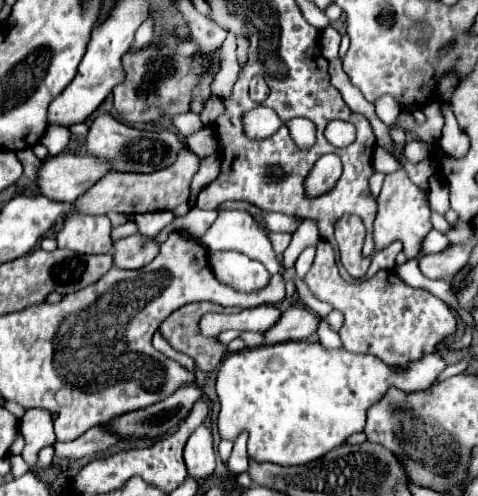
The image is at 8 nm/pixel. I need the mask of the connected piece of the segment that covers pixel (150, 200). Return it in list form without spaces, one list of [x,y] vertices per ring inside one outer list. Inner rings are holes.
[[[184,149],[176,163],[170,167],[164,167],[154,173],[122,173],[122,171],[110,171],[106,177],[102,177],[94,187],[90,187],[74,205],[78,213],[88,215],[106,215],[110,211],[124,213],[124,215],[136,215],[136,213],[150,213],[158,209],[176,209],[178,205],[186,203],[190,197],[190,183],[200,167],[200,157],[196,157],[192,151]]]

